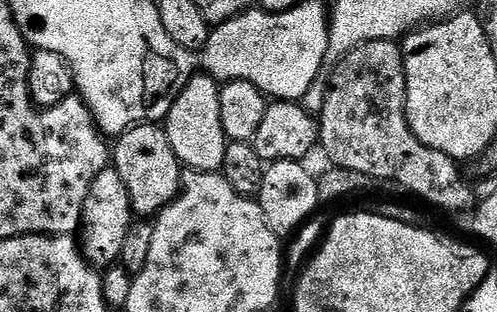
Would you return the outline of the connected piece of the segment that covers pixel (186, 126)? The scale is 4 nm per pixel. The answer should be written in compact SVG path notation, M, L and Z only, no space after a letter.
M210 75L192 77L190 83L179 92L177 99L171 104L165 118L167 138L180 166L196 173L217 173L223 167L229 142L221 127L220 88L220 82Z

